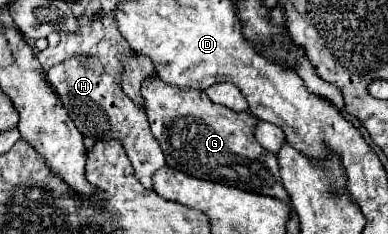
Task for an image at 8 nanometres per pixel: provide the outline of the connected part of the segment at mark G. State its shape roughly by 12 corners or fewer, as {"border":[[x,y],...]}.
{"border":[[143,82],[167,166],[289,202],[253,114]]}

